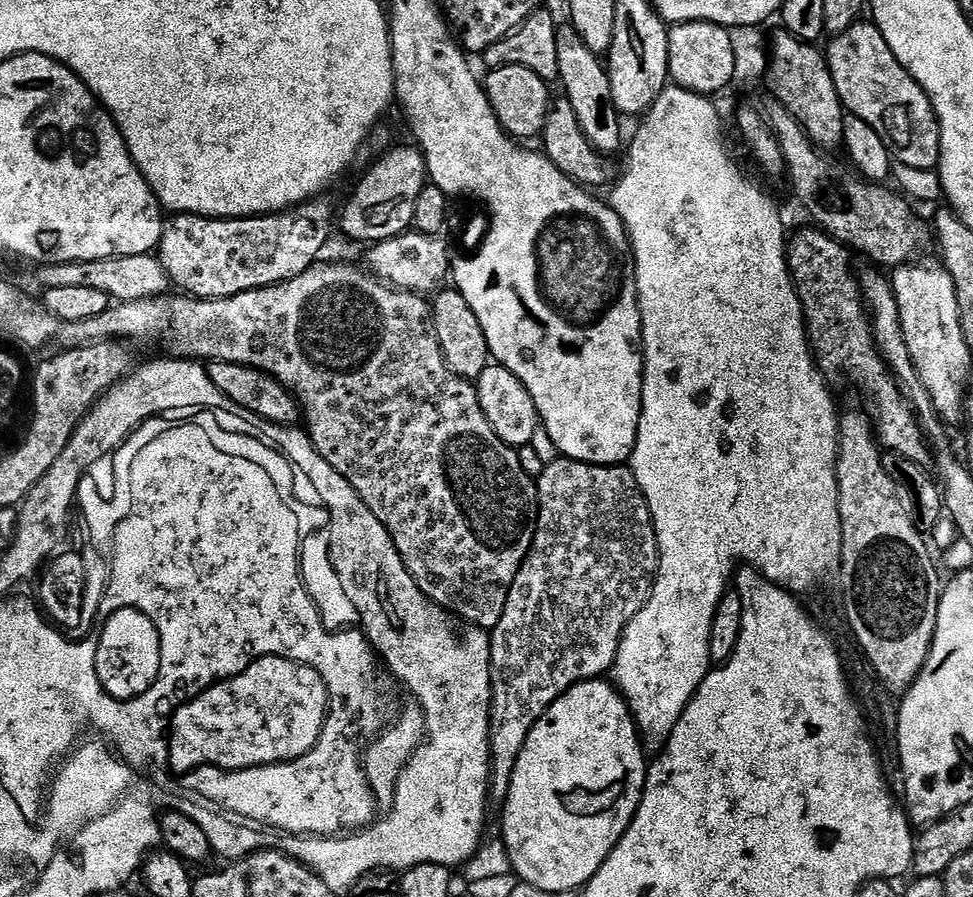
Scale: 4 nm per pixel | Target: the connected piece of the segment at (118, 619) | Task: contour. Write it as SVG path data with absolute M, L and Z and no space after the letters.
M133 608L115 611L104 621L96 638L95 672L103 689L115 700L140 697L157 680L161 668L161 642L148 615Z

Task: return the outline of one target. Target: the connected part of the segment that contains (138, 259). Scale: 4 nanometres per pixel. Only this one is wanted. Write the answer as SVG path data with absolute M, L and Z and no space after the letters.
M155 255L115 256L102 258L94 262L66 262L49 264L39 269L41 285L44 288L54 286L90 286L93 290L102 290L109 301L127 302L129 300L149 300L152 296L163 296L169 291L168 272L162 270Z

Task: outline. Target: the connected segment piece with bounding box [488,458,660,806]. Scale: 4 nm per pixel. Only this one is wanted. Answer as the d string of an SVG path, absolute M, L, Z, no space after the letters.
M556 458L539 476L536 493L540 499L536 533L528 556L510 586L502 618L490 632L492 709L488 741L492 772L488 775L488 802L492 806L502 806L508 800L518 754L522 754L530 730L545 710L563 692L583 680L611 673L622 634L634 614L648 601L660 561L652 515L631 467Z

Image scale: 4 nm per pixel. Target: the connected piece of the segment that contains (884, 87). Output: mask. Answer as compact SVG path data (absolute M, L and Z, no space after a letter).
M871 22L855 24L841 36L833 36L827 42L826 55L830 74L845 109L851 115L862 118L862 122L866 122L882 137L896 164L914 166L914 170L935 169L940 162L940 124L936 121L934 106L922 86L918 86L911 74L896 61L890 46L886 46L886 38L882 38L876 25Z

